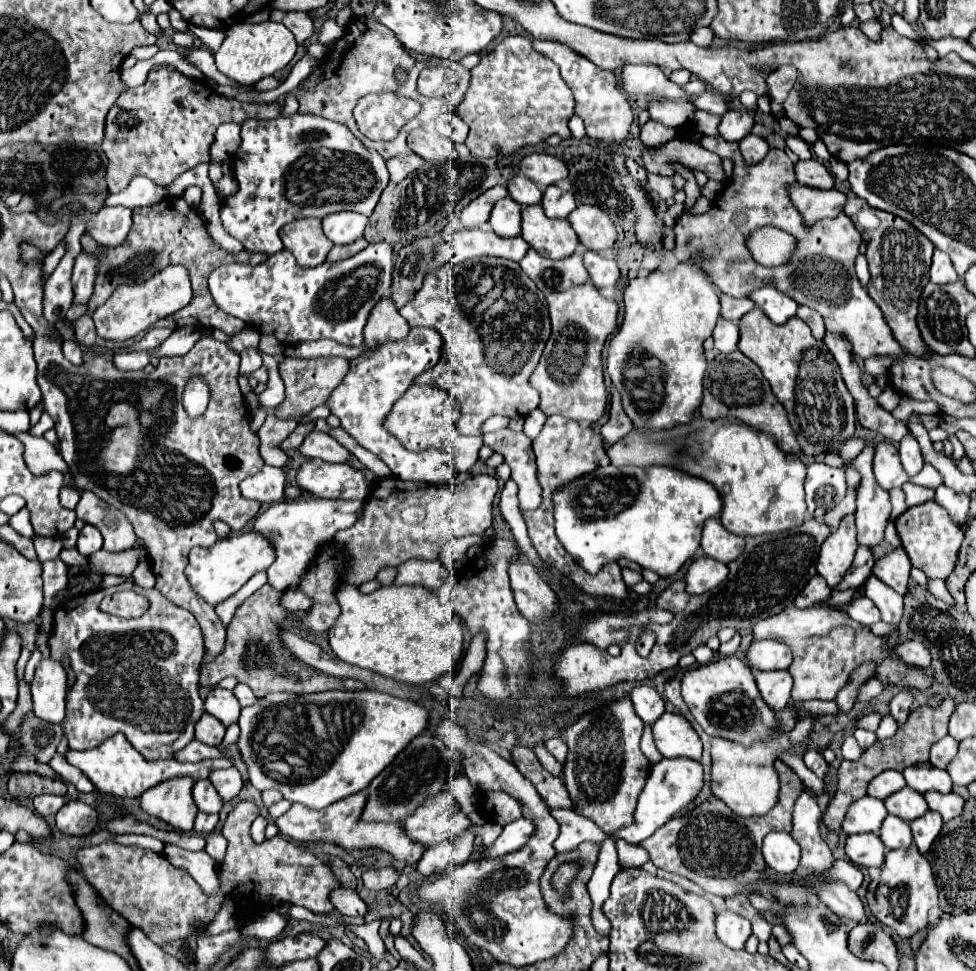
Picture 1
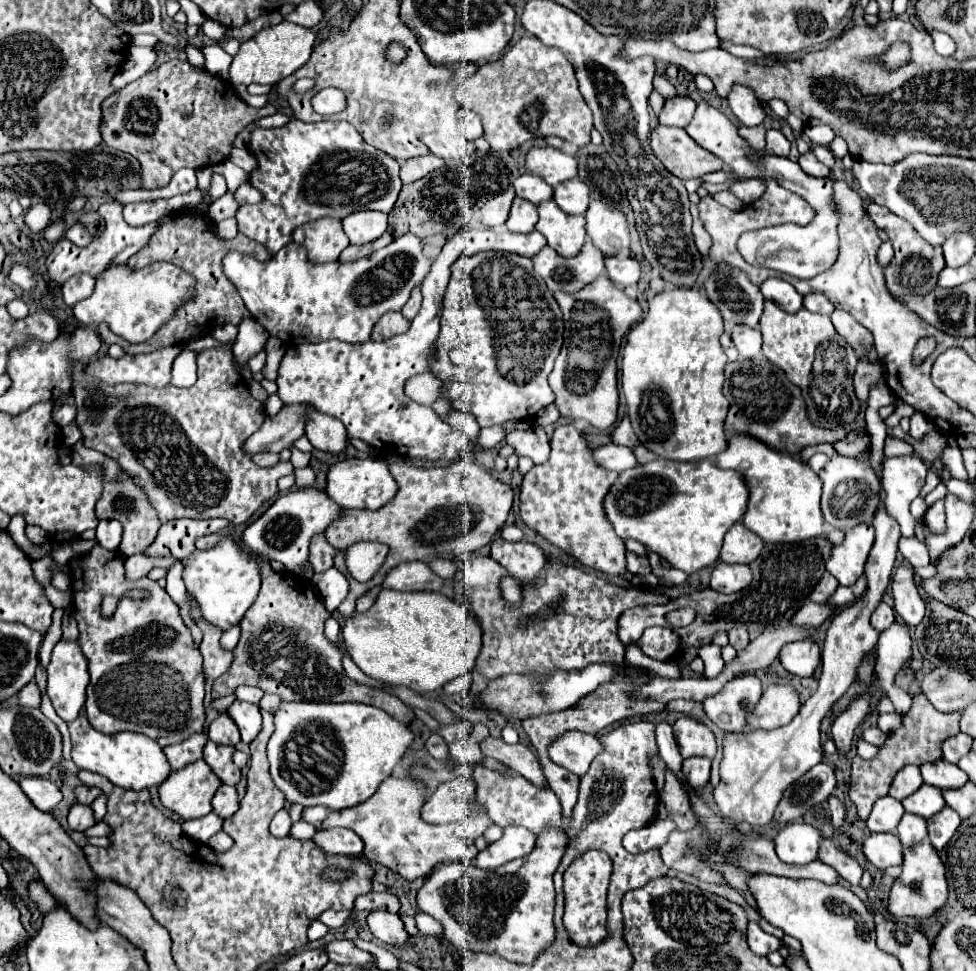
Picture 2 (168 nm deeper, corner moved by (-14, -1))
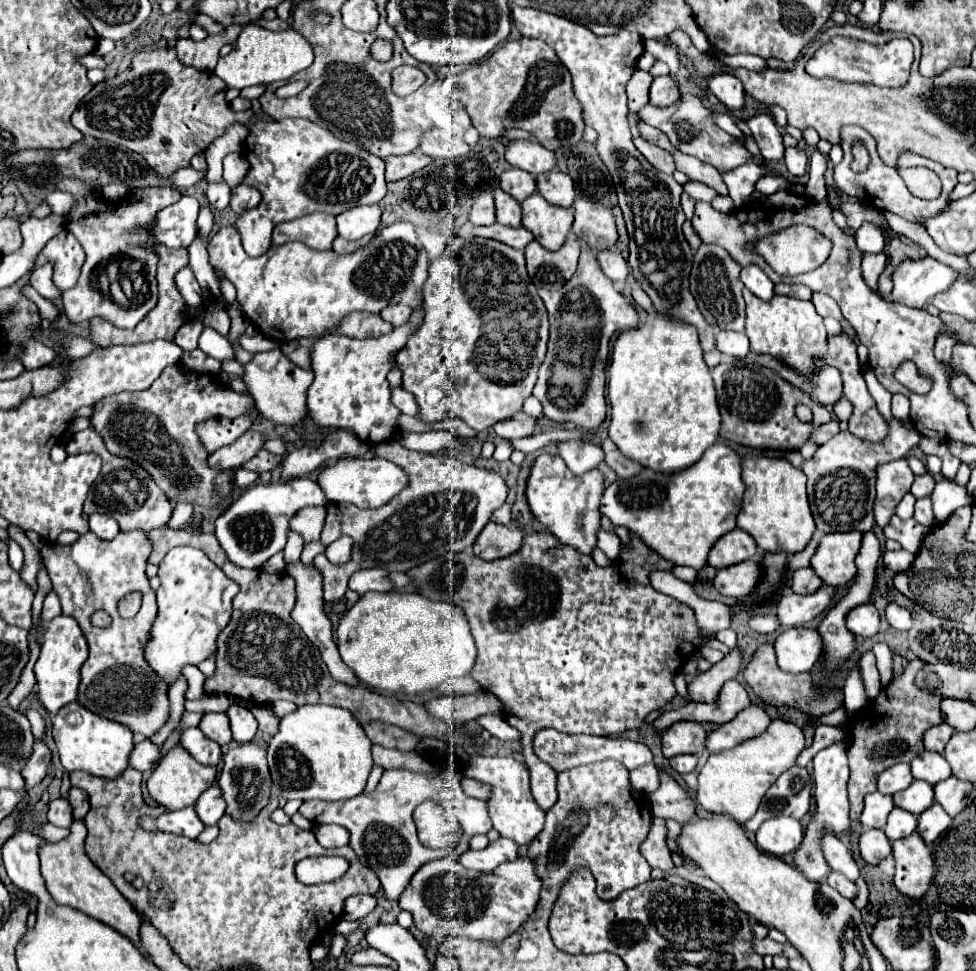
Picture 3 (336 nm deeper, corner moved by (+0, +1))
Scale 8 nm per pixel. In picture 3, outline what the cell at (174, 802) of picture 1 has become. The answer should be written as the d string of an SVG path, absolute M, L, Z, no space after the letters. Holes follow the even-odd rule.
M178 744L154 768L152 776L148 778L148 792L158 804L166 806L168 810L180 810L184 806L194 806L198 796L204 790L208 790L214 784L214 780L216 780L216 768L198 764L194 758L188 756L186 748Z

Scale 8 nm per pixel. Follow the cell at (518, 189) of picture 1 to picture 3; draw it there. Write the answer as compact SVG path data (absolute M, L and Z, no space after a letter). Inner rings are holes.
M510 168L500 176L500 188L504 192L508 192L512 198L516 198L518 202L526 200L530 194L534 194L536 190L536 182L534 178L526 172L526 170L518 170L518 168Z

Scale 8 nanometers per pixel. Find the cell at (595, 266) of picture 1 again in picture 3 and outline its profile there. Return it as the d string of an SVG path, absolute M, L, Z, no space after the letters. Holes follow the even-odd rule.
M604 250L604 252L598 252L598 262L604 270L604 274L614 280L614 282L624 282L628 272L630 272L630 266L628 262L622 258L620 252L616 250Z

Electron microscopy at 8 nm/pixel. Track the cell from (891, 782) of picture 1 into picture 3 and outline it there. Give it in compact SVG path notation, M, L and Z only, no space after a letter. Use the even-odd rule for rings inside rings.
M896 764L896 766L890 766L888 770L884 770L878 776L878 792L894 794L898 790L908 788L910 782L912 782L910 764Z

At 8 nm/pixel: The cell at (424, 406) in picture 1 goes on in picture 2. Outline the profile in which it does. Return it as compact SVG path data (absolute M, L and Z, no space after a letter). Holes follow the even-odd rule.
M418 374L406 382L404 392L414 402L432 408L440 418L444 418L444 414L450 414L454 410L452 410L452 402L444 402L444 394L440 394L440 386L442 382L434 374Z

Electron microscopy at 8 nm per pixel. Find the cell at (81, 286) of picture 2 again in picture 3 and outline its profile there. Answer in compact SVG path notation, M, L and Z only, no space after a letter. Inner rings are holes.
M68 228L58 232L58 236L54 236L54 240L50 240L46 244L46 248L42 248L42 254L38 254L34 264L42 266L44 260L52 262L54 284L58 284L58 288L62 292L74 288L74 284L80 276L80 268L84 264L84 252Z

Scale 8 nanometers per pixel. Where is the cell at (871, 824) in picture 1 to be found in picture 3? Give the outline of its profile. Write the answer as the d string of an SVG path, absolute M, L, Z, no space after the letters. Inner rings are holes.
M872 792L864 800L864 812L860 816L862 826L864 828L884 828L886 826L886 818L888 818L892 808L894 808L892 796L886 796L886 794L880 794L880 792Z

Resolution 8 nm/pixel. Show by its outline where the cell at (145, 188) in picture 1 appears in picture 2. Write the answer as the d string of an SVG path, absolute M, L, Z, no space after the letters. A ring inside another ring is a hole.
M108 200L104 202L100 208L98 208L100 216L106 220L106 230L94 238L86 248L78 248L76 244L68 242L68 238L60 238L52 250L52 254L48 256L46 260L46 266L48 266L48 276L52 278L57 284L64 284L72 274L78 274L78 272L86 272L90 274L92 278L100 278L100 274L104 270L108 270L110 266L120 266L120 264L126 264L128 258L132 254L136 254L140 248L146 246L146 242L150 240L152 232L156 230L156 222L152 224L146 224L142 228L132 228L124 222L122 218L122 204L118 200Z

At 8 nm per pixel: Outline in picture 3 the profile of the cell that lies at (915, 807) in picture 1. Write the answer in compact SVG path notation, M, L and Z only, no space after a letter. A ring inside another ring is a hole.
M914 780L906 790L894 794L894 804L898 808L912 812L914 816L920 816L926 808L930 808L934 804L932 784L926 784L922 780Z

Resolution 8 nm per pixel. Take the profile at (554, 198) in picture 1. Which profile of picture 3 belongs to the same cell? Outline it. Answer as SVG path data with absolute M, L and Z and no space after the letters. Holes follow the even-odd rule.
M560 170L540 174L536 178L536 188L550 204L556 204L562 208L570 208L576 196L572 178Z

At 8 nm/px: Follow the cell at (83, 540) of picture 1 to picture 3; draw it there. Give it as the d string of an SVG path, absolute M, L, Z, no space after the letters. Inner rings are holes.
M90 514L90 530L96 536L100 536L102 540L112 540L120 532L120 526L118 526L118 522L112 516Z

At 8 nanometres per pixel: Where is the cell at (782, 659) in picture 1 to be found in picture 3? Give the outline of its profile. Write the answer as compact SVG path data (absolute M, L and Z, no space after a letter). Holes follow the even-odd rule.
M788 628L776 638L774 648L782 670L792 674L810 672L822 654L822 638L818 630Z

